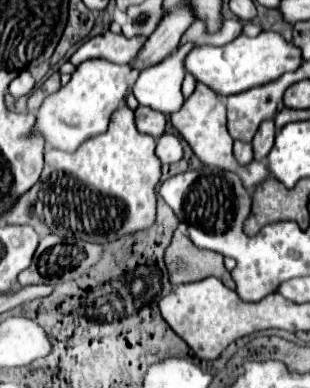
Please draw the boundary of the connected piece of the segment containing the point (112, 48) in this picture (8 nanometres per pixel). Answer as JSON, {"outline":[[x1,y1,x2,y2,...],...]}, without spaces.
{"outline":[[100,34,90,38,88,42,84,42,74,56,70,58,70,62,74,66,80,66,84,60,96,58,100,54,100,58,110,60,114,64,132,64,136,60,136,56,140,54,140,50,144,48,148,36,134,36,134,38,126,38,124,34]]}

